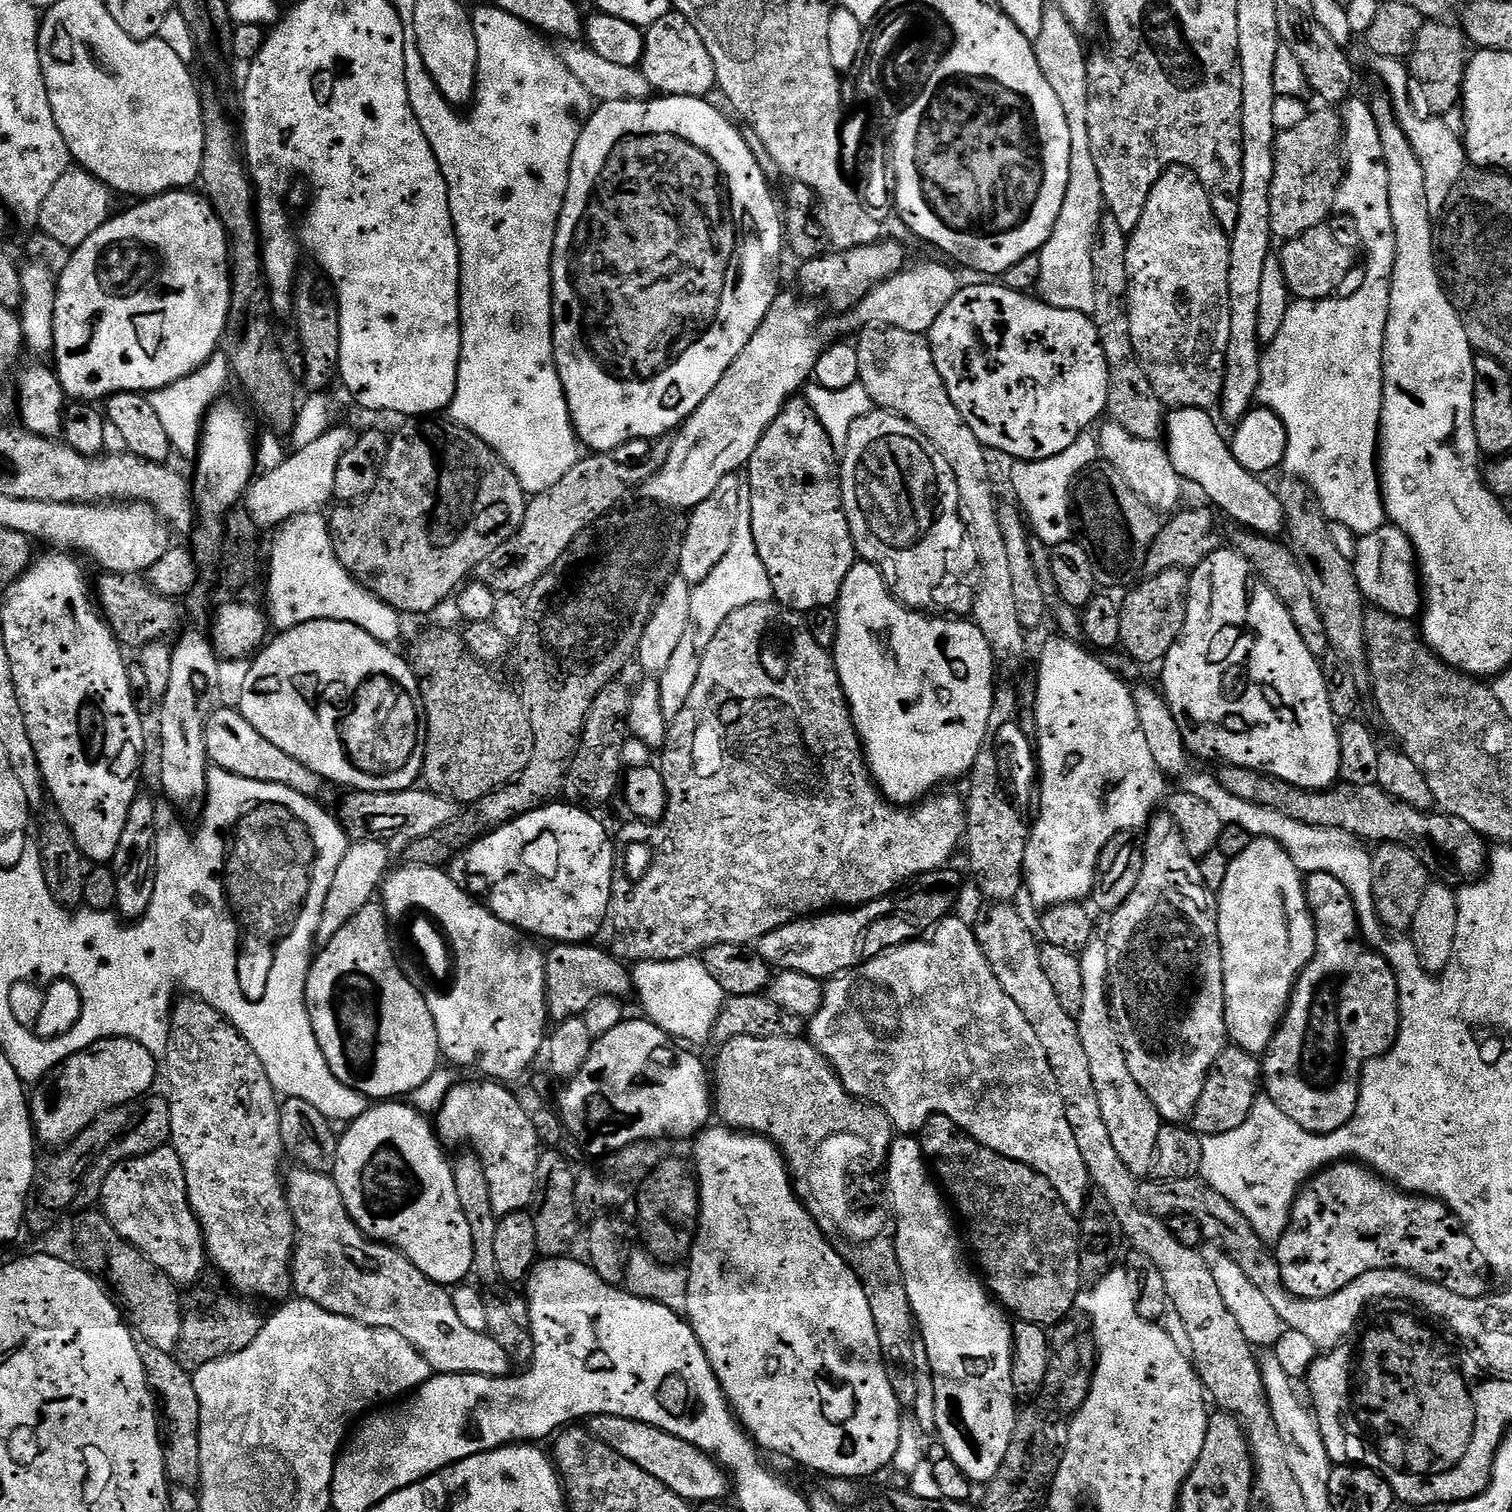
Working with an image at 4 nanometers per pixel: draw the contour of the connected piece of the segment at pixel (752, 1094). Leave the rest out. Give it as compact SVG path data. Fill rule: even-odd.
M738 1036L732 1039L725 1039L720 1045L722 1045L720 1053L716 1056L716 1072L714 1068L714 1112L717 1117L720 1115L719 1123L735 1131L755 1134L772 1141L780 1149L790 1168L800 1168L800 1164L804 1164L804 1156L816 1148L814 1147L815 1144L820 1144L823 1140L830 1139L831 1136L857 1136L860 1140L884 1140L883 1142L893 1139L894 1129L892 1123L888 1121L887 1114L881 1108L876 1107L876 1105L861 1102L855 1096L849 1094L844 1089L844 1084L840 1077L832 1071L832 1065L817 1051L811 1039L801 1037L760 1038Z

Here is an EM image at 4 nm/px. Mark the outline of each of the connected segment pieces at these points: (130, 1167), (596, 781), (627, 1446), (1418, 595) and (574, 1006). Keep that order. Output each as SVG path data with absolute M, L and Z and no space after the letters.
M165 1146L145 1156L113 1164L107 1170L100 1188L99 1207L113 1231L139 1248L174 1284L193 1285L200 1278L204 1260L206 1264L206 1249L203 1232L188 1202L184 1167L178 1154L171 1146Z
M617 678L602 686L602 690L598 690L598 698L594 698L590 706L590 714L586 714L584 729L572 754L562 789L563 799L573 806L604 804L615 792L617 795L622 753L630 736L628 715L632 705L632 692L622 681Z
M614 1416L611 1417L610 1424L612 1424L612 1429L609 1430L608 1436L606 1435L606 1443L609 1447L613 1448L622 1459L634 1462L634 1466L638 1466L643 1472L653 1476L678 1498L689 1502L720 1502L725 1499L724 1495L727 1492L729 1495L730 1480L724 1469L711 1456L698 1451L692 1444L686 1444L649 1424L643 1424L630 1418Z
M1395 526L1374 530L1374 534L1359 537L1354 544L1356 581L1365 601L1373 609L1415 621L1422 612L1422 588L1418 583L1418 561L1412 543L1404 531Z
M591 943L556 944L547 949L544 957L544 999L546 1012L553 1021L563 1022L583 1017L584 1012L598 998L624 998L633 991L631 973L611 951L591 948Z

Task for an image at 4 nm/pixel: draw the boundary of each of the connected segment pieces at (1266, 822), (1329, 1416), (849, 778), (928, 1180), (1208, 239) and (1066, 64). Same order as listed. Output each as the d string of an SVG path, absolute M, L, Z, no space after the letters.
M1213 773L1191 774L1182 776L1178 782L1179 791L1193 794L1206 805L1210 806L1217 814L1220 821L1227 825L1237 825L1248 832L1249 837L1259 839L1272 839L1291 856L1297 869L1302 874L1332 873L1346 887L1355 907L1355 914L1360 923L1360 934L1364 937L1364 943L1370 948L1379 949L1380 939L1386 935L1385 927L1376 912L1376 904L1373 902L1373 855L1364 850L1365 845L1356 836L1346 834L1345 831L1333 828L1310 827L1294 822L1285 815L1278 814L1268 807L1254 806L1253 803L1244 802L1234 797L1217 782Z
M1344 1351L1321 1355L1309 1366L1306 1383L1312 1395L1311 1407L1320 1421L1321 1436L1333 1465L1363 1466L1380 1473L1376 1460L1384 1460L1384 1456L1376 1456L1376 1452L1380 1452L1376 1432L1372 1432L1372 1428L1364 1424L1364 1416L1360 1416L1360 1364L1364 1364L1364 1356L1359 1351Z
M776 602L743 606L742 609L734 610L734 612L716 628L716 633L712 637L710 644L706 646L706 650L701 655L698 674L694 678L694 686L686 698L684 709L675 713L675 715L671 717L670 723L667 725L662 751L659 755L660 754L658 767L660 769L660 776L664 780L664 789L668 795L668 808L664 812L664 816L661 820L655 822L633 819L631 821L632 824L626 825L617 836L616 833L614 836L612 896L608 899L608 914L606 920L609 925L612 923L613 934L620 936L620 941L617 942L616 948L614 947L614 952L615 955L624 962L629 962L628 960L632 960L631 962L639 962L641 960L687 960L695 957L697 954L703 953L704 949L710 946L718 946L719 944L752 946L766 934L770 934L774 930L786 926L792 920L823 914L829 910L851 910L868 904L872 900L881 900L883 896L892 895L892 893L897 891L901 886L907 885L909 882L923 876L926 872L941 871L941 869L945 867L944 863L955 854L956 847L958 849L961 847L964 832L968 828L966 804L961 797L959 800L956 796L932 794L919 801L915 807L911 808L908 806L890 804L880 795L880 789L876 787L868 771L868 765L864 758L864 749L860 743L860 737L856 735L856 727L852 725L852 714L848 710L848 699L844 697L844 691L840 685L833 653L829 651L829 649L818 646L818 642L814 642L812 633L808 630L807 623L805 623L797 613Z
M912 1134L897 1135L887 1145L886 1153L886 1197L891 1219L896 1219L894 1247L906 1286L906 1298L912 1307L912 1319L926 1348L932 1371L937 1419L935 1435L965 1478L973 1485L983 1486L994 1478L994 1474L998 1474L1002 1466L1018 1415L1018 1400L1012 1390L1012 1324L1004 1309L994 1303L981 1277L968 1269L957 1225L946 1207L937 1181L930 1175L919 1139Z
M1179 166L1169 168L1154 182L1150 194L1146 198L1146 206L1142 210L1142 218L1138 218L1138 226L1127 237L1126 274L1128 290L1126 295L1128 313L1128 335L1131 336L1132 350L1139 366L1143 368L1152 393L1160 399L1161 404L1169 409L1202 408L1212 410L1220 403L1220 395L1224 389L1224 364L1228 360L1228 343L1230 342L1230 298L1229 271L1230 250L1229 233L1222 227L1217 215L1212 210L1212 202L1206 189L1197 180L1194 173Z
M1048 6L1044 9L1042 18L1042 34L1034 42L1038 66L1050 82L1050 90L1058 96L1061 103L1062 114L1065 115L1066 126L1070 132L1070 178L1066 198L1062 202L1062 210L1058 214L1058 222L1054 222L1054 230L1050 238L1040 247L1040 273L1036 279L1039 299L1058 310L1070 310L1083 316L1091 317L1095 310L1095 282L1094 258L1092 249L1098 243L1102 213L1105 211L1104 198L1097 191L1100 179L1094 166L1094 158L1090 150L1090 134L1088 133L1088 60L1084 56L1084 48L1080 45L1081 37L1070 26L1066 14L1055 6Z

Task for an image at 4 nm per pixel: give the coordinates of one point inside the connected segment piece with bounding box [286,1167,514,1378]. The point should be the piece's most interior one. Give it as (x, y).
(333, 1264)

